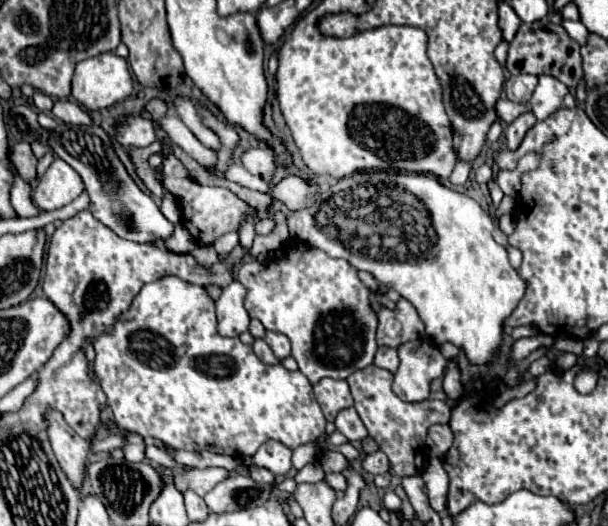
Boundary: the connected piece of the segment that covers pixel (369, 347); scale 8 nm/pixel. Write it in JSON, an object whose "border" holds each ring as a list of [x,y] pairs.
{"border":[[[292,241],[284,247],[284,255],[270,257],[266,261],[248,259],[238,269],[238,281],[246,287],[248,295],[244,307],[250,317],[258,319],[268,331],[284,333],[292,343],[292,357],[296,359],[300,371],[318,383],[324,377],[346,379],[350,373],[364,369],[372,363],[376,345],[376,313],[370,309],[368,289],[358,279],[358,269],[346,259],[332,259],[322,249],[308,247],[304,243]]]}

